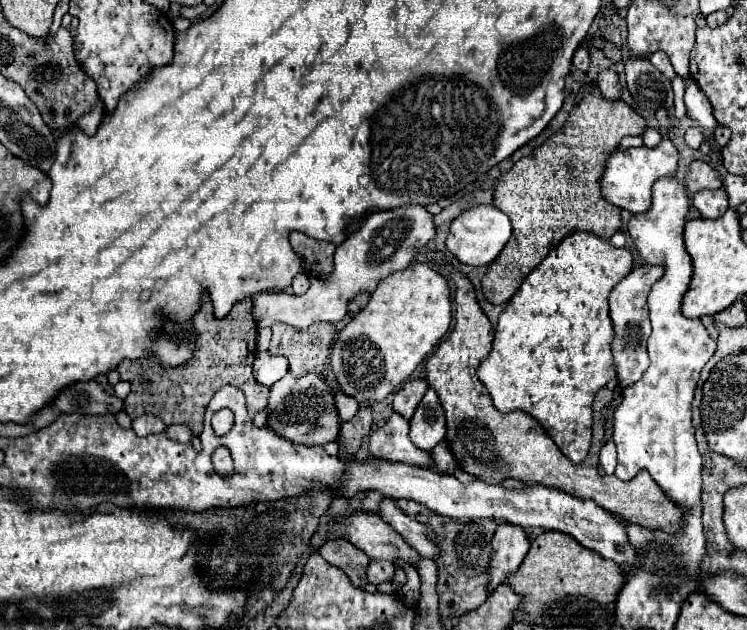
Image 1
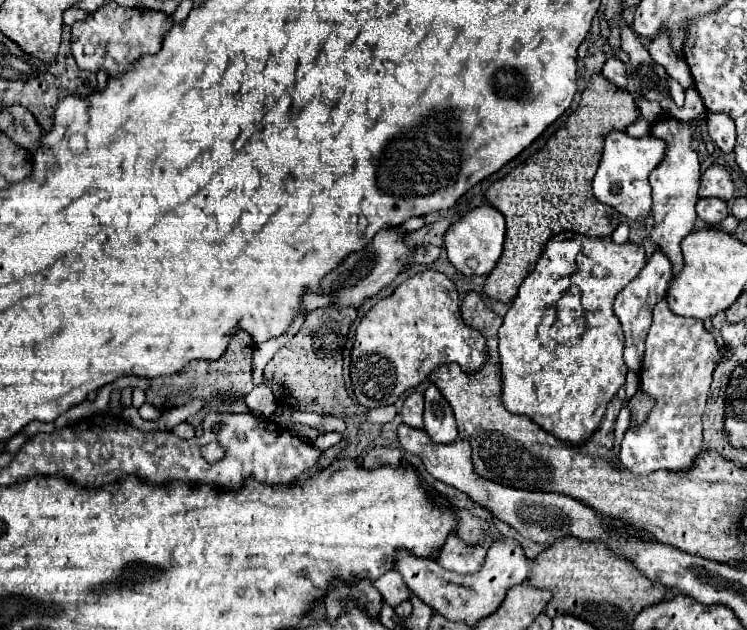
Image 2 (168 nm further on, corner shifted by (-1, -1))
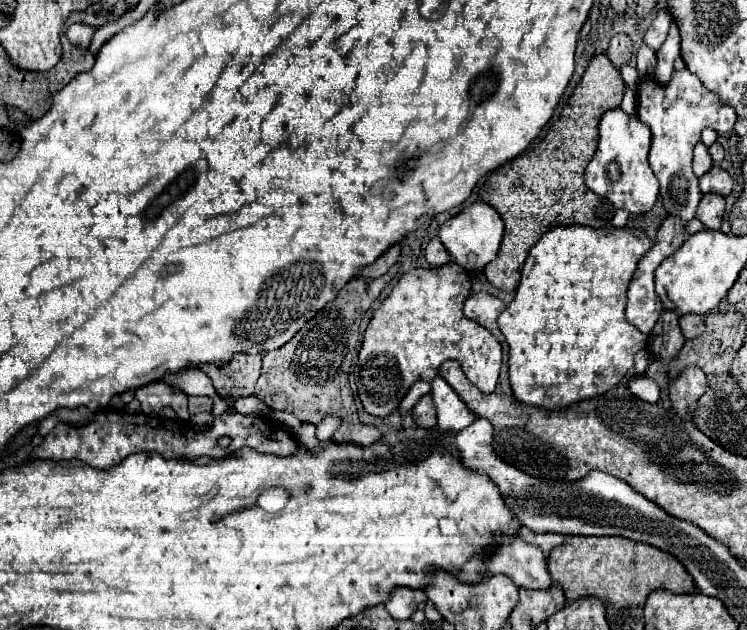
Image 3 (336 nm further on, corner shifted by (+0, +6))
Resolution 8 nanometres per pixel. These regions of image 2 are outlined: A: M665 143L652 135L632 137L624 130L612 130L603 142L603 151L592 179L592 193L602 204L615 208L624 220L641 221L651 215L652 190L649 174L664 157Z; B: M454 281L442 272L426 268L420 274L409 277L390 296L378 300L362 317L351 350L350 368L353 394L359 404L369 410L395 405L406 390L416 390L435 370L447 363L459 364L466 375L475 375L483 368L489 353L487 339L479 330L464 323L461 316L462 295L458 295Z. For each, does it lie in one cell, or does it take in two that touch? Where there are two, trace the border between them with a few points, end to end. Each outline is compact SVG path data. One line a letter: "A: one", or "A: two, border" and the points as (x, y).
A: one
B: one

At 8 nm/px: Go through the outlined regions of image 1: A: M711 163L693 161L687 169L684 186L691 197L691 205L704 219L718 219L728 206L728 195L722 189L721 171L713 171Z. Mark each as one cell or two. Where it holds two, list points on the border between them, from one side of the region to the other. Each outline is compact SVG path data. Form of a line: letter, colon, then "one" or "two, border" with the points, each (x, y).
A: two, border (721, 188), (697, 190), (690, 196)

